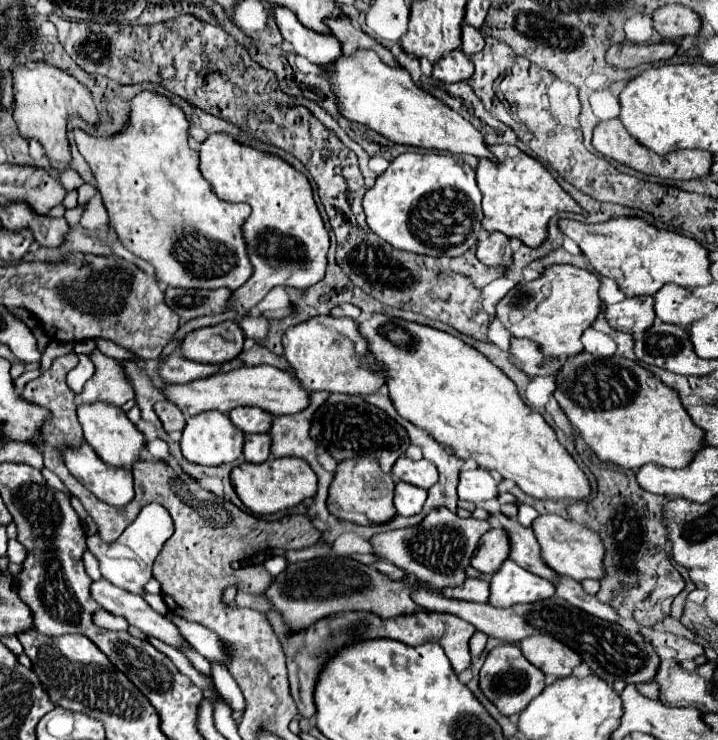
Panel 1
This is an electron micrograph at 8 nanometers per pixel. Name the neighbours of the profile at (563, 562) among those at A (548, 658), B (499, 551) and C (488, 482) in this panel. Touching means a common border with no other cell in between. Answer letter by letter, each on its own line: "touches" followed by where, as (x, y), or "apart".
A: apart
B: apart
C: apart

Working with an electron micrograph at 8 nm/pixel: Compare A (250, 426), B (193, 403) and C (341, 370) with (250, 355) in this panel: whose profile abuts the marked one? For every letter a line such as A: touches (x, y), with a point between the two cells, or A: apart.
A: apart
B: touches (255, 366)
C: touches (288, 362)

